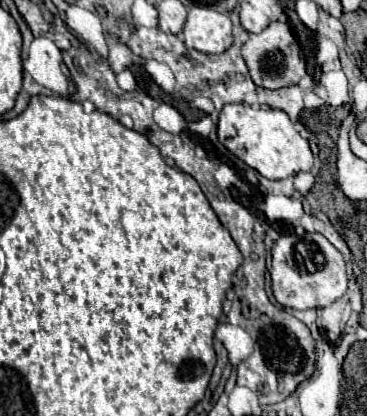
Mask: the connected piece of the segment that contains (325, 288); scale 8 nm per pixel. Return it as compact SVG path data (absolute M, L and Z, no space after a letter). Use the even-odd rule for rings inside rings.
M306 233L304 237L298 235L282 235L274 247L272 247L272 293L274 299L290 309L316 309L316 307L328 307L334 301L338 301L346 289L348 289L348 275L346 275L346 263L342 255L332 247L332 243L322 237L320 233Z

